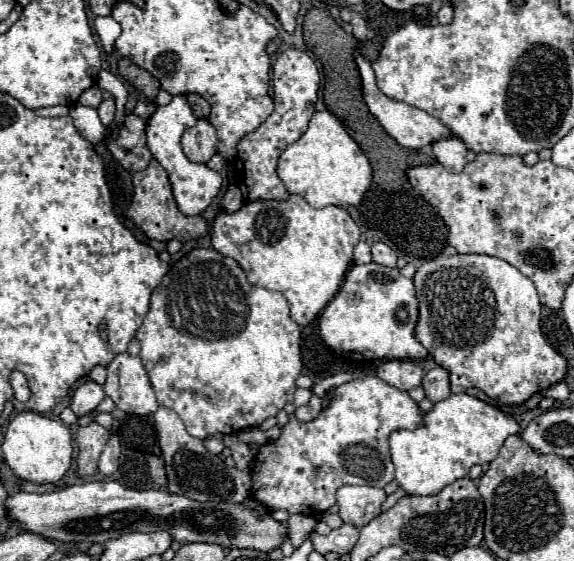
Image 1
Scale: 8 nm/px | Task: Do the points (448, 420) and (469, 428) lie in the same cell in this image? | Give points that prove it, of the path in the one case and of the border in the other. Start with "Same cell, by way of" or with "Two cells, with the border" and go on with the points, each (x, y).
Same cell, by way of (456, 419)

